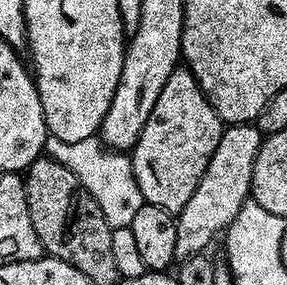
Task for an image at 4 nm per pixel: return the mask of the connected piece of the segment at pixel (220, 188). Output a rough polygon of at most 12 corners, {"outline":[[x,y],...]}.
{"outline":[[226,126],[176,212],[178,260],[200,255],[250,198],[262,134]]}

